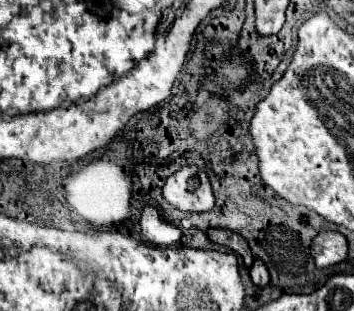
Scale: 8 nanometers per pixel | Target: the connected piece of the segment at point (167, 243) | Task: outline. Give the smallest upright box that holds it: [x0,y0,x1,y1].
[141,207,181,247]

